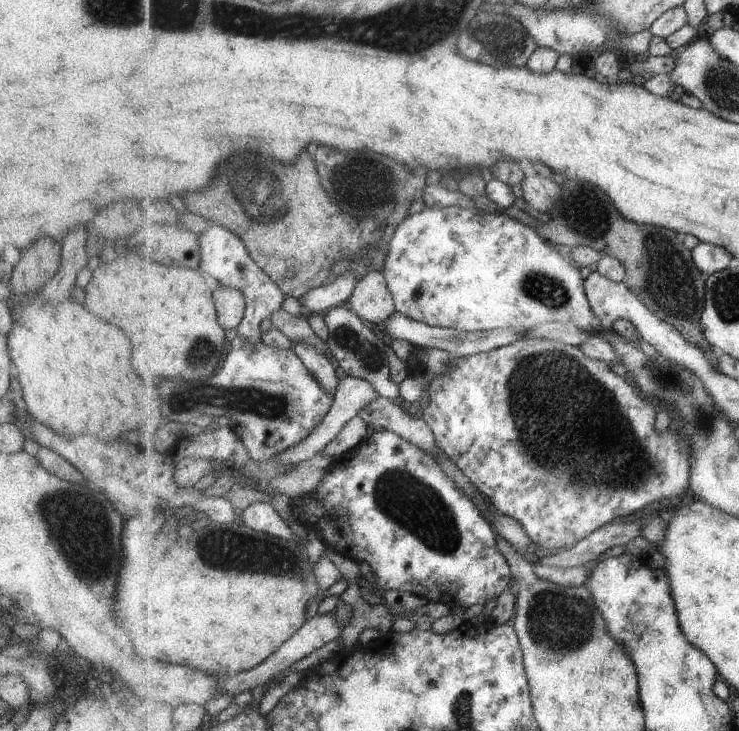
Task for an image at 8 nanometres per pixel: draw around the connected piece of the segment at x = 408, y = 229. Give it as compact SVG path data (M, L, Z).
M464 201L460 205L451 205L445 208L425 208L419 213L411 214L395 230L393 240L384 246L388 248L387 258L385 258L385 268L382 272L387 277L387 282L394 294L396 302L396 310L403 316L412 318L413 320L428 324L432 327L453 327L463 331L488 331L503 330L504 328L533 329L541 326L546 322L573 322L575 326L579 326L581 330L597 330L600 328L601 320L595 316L593 308L589 302L586 293L586 278L581 276L581 266L572 258L572 255L563 256L559 252L559 245L551 243L539 236L535 228L525 226L523 222L519 222L515 218L511 218L509 214L505 214L504 210L494 212L482 211L476 206Z

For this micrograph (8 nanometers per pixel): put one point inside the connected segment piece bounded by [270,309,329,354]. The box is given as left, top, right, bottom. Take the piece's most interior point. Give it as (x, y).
(296, 329)

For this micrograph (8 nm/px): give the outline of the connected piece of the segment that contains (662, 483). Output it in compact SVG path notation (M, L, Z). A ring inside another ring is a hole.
M530 338L493 348L489 352L456 357L453 358L449 370L443 376L437 376L431 380L427 392L430 403L424 408L422 414L427 424L434 430L437 446L457 464L457 468L463 474L467 474L467 478L477 486L485 498L491 499L491 502L501 512L518 520L527 529L532 542L541 548L559 550L559 548L573 547L601 526L613 523L621 516L635 514L637 510L643 510L645 506L653 502L662 504L663 501L673 500L677 496L690 496L691 446L689 446L689 438L682 436L683 432L676 424L659 432L655 426L657 410L653 408L652 399L643 395L633 382L615 374L611 370L610 363L593 360L581 350L581 347L555 342L555 340Z

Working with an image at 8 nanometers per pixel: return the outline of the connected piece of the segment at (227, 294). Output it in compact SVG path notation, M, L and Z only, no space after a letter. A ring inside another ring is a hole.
M221 285L219 290L214 291L214 298L219 324L227 332L235 332L246 313L246 302L243 294L239 290Z

